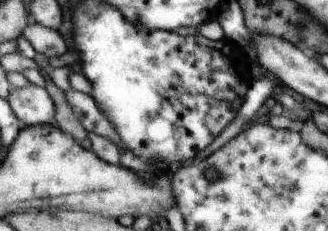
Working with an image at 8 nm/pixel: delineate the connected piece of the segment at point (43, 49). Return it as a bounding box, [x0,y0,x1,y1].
[20,20,68,59]

